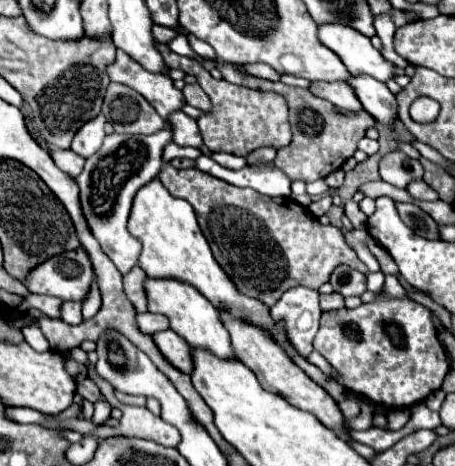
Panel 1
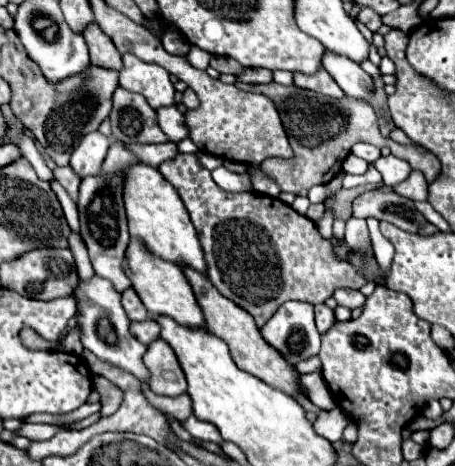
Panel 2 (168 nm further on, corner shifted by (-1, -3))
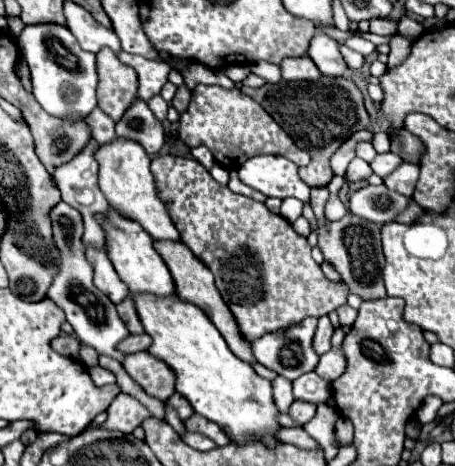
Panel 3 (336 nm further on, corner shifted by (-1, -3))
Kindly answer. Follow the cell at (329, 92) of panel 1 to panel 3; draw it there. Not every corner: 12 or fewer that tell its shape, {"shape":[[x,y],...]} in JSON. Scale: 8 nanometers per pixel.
{"shape":[[310,57],[284,59],[286,81],[318,81],[320,69]]}

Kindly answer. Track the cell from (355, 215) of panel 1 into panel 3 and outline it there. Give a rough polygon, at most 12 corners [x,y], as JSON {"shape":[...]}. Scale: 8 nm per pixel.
{"shape":[[368,185],[352,193],[354,215],[376,225],[394,221],[408,197],[386,185]]}

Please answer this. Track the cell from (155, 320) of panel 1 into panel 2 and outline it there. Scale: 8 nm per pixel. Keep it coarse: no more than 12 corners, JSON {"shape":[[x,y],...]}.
{"shape":[[156,321],[132,323],[132,335],[144,345],[160,337]]}

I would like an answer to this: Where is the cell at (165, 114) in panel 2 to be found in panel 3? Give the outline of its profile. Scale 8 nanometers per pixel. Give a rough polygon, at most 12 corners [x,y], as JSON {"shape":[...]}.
{"shape":[[160,95],[148,101],[160,121],[166,121],[168,103]]}

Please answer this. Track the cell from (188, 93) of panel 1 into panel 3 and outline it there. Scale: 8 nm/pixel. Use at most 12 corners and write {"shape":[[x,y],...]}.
{"shape":[[186,85],[178,87],[172,105],[180,113],[188,109],[190,89]]}

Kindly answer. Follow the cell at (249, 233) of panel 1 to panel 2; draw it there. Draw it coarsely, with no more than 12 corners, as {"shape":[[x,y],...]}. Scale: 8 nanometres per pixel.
{"shape":[[196,155],[158,169],[210,281],[262,327],[364,277],[308,217],[228,193]]}

